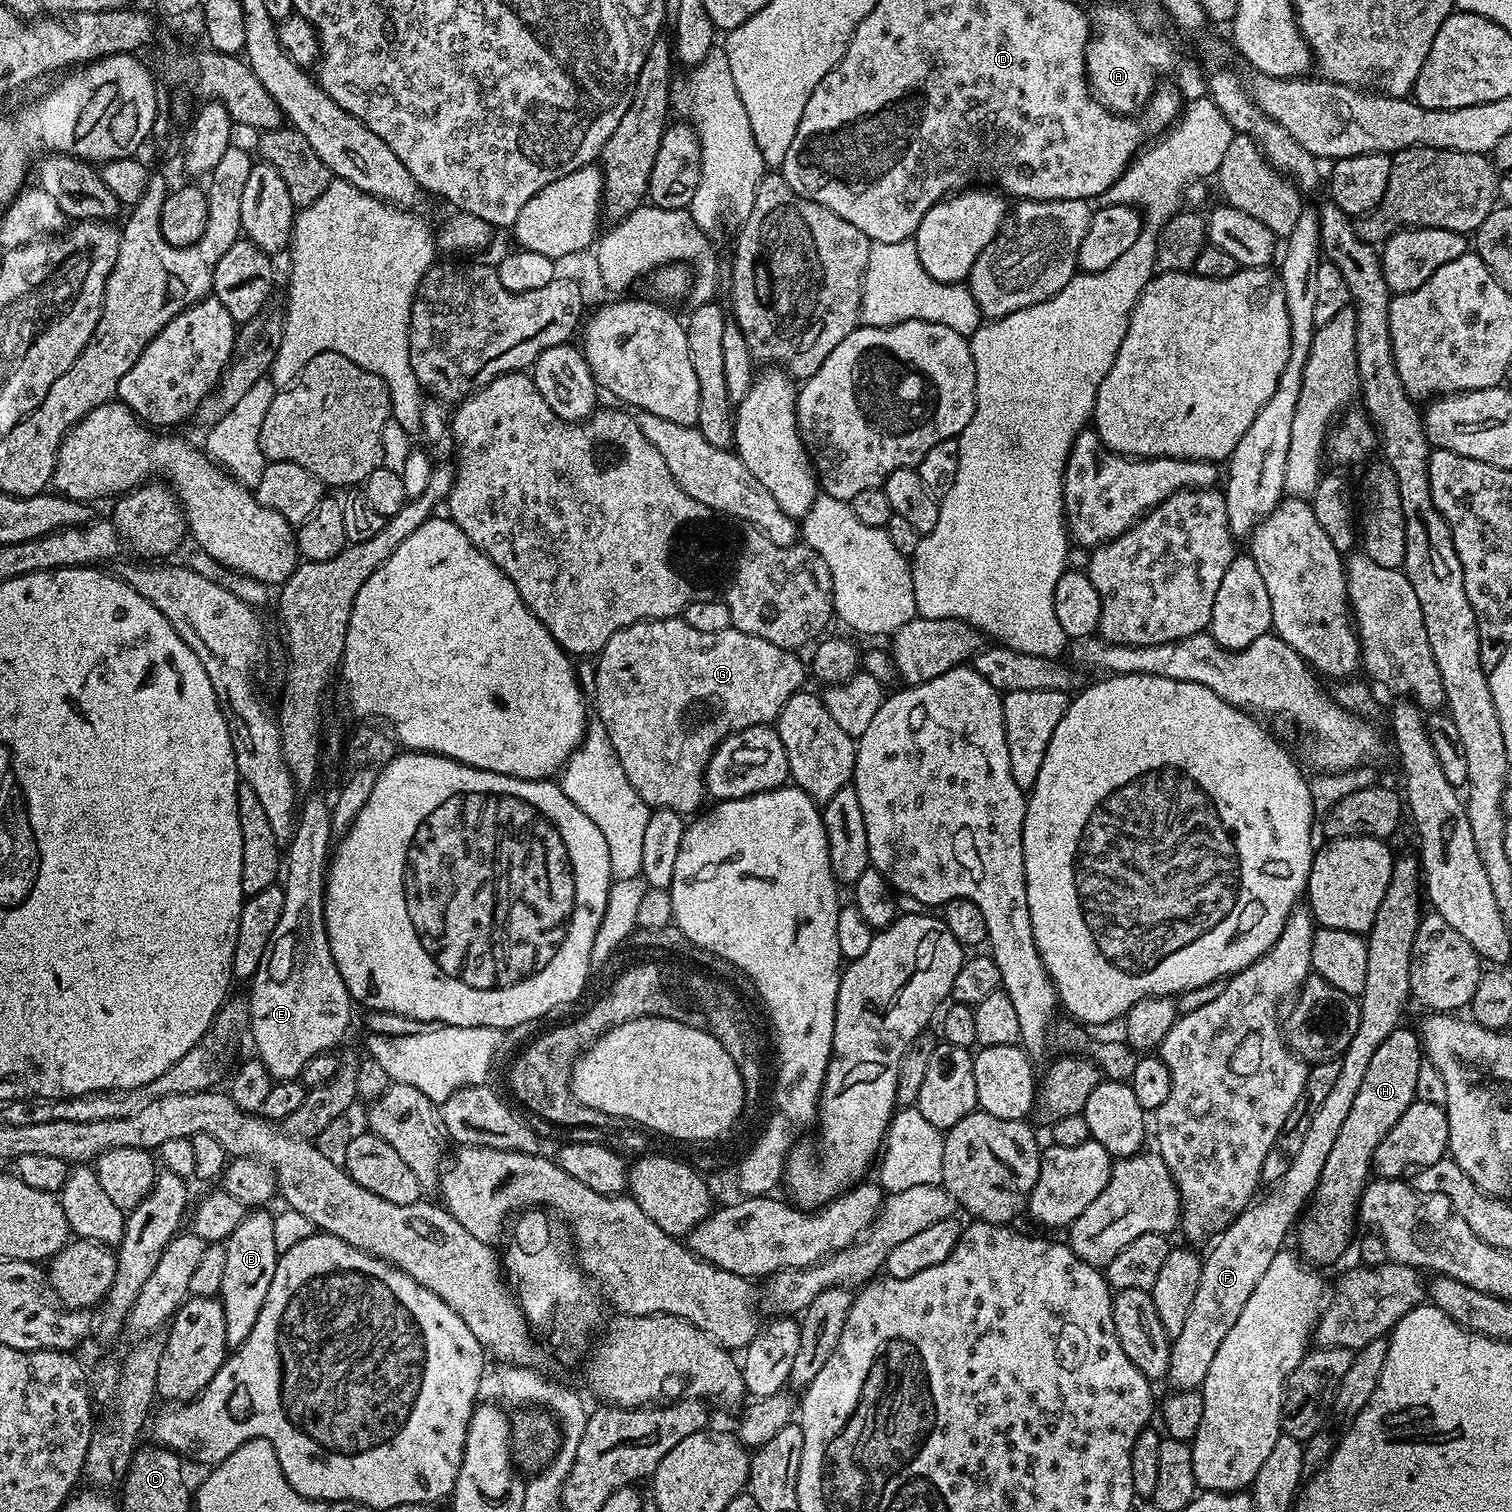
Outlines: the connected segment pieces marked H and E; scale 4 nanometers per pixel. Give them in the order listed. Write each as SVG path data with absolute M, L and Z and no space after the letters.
M1407 1026L1396 1028L1394 1034L1390 1034L1382 1046L1378 1046L1366 1075L1362 1077L1362 1086L1350 1106L1350 1115L1346 1117L1342 1131L1326 1157L1326 1166L1322 1166L1322 1178L1316 1186L1314 1199L1307 1205L1298 1224L1298 1252L1309 1265L1332 1264L1347 1250L1352 1231L1358 1225L1360 1195L1370 1182L1372 1155L1378 1142L1390 1134L1394 1122L1406 1114L1416 1099L1418 1066L1421 1062L1422 1041Z
M314 790L307 793L301 801L298 813L295 834L288 842L286 855L284 858L284 875L282 878L283 898L285 905L282 906L282 915L278 920L277 929L271 936L270 945L266 948L266 952L262 956L262 962L259 963L258 970L250 981L250 996L248 995L248 1003L250 1009L249 1031L252 1032L252 1038L256 1046L258 1058L266 1065L268 1073L272 1078L277 1080L295 1080L299 1077L302 1069L305 1068L306 1062L310 1058L316 1057L318 1054L335 1049L335 1045L343 1038L350 1024L350 1008L354 1006L349 991L346 990L346 984L342 981L342 976L338 972L337 964L330 954L328 932L325 930L324 922L324 902L325 902L325 886L327 884L327 867L330 863L330 855L332 852L332 841L334 833L332 830L332 811L329 801Z

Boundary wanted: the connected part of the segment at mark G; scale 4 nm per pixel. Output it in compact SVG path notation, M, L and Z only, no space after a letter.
M673 618L671 620L643 620L637 624L631 624L626 626L622 630L618 630L618 634L614 634L614 638L610 638L610 642L606 642L606 646L598 654L598 659L595 661L594 667L596 670L596 682L594 685L594 691L596 691L596 712L595 715L606 726L606 734L610 734L610 746L614 746L614 754L618 754L618 762L622 762L622 770L626 770L626 778L630 778L630 786L634 786L636 793L642 798L642 802L648 804L649 809L655 810L657 808L669 808L675 812L681 814L696 814L701 811L700 803L706 800L706 789L704 786L704 772L708 769L708 763L710 758L714 754L714 750L718 745L726 739L728 736L733 736L734 733L740 732L743 728L749 728L750 726L758 726L759 724L771 725L775 720L780 717L780 711L786 702L790 702L790 698L796 693L801 691L805 687L804 684L804 670L806 674L806 664L799 660L797 653L791 648L783 648L782 646L774 646L774 642L766 642L766 638L758 638L757 636L751 636L745 632L740 632L737 628L727 628L726 630L718 630L718 634L705 634L702 630L694 630L694 626L690 626L682 618Z

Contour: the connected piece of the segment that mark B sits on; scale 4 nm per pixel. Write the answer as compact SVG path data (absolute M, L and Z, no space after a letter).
M268 1210L249 1211L224 1244L226 1270L222 1273L218 1299L226 1314L226 1338L232 1346L246 1342L250 1330L254 1330L262 1302L266 1302L266 1290L270 1290L270 1282L274 1282L278 1253L274 1246L273 1213L264 1211Z

